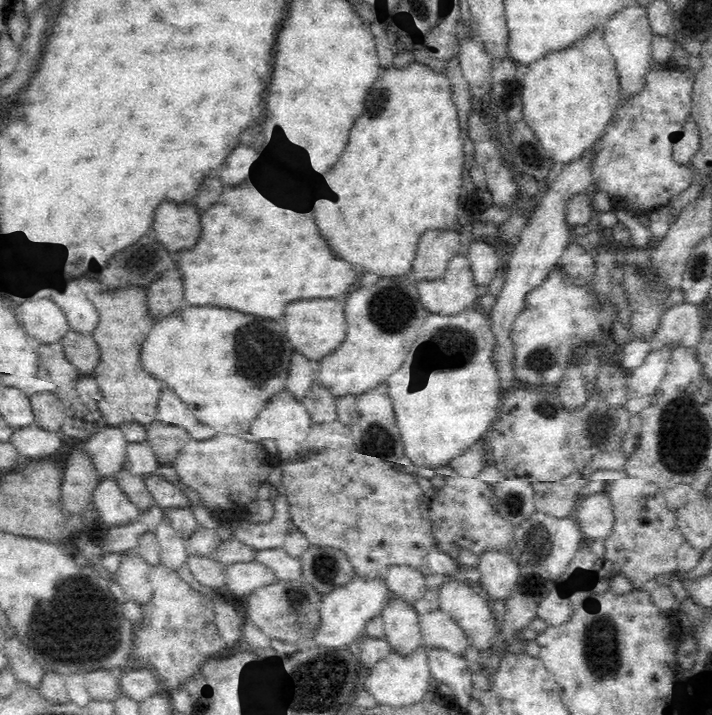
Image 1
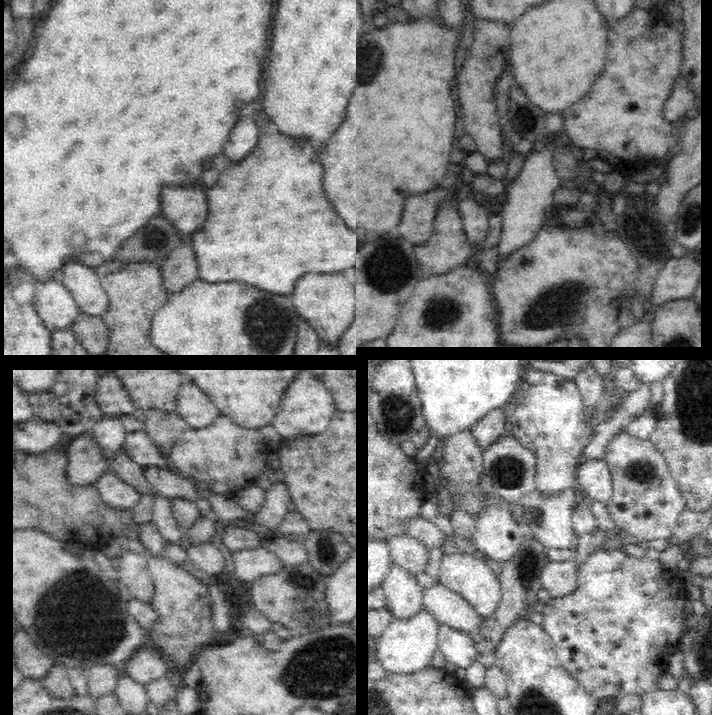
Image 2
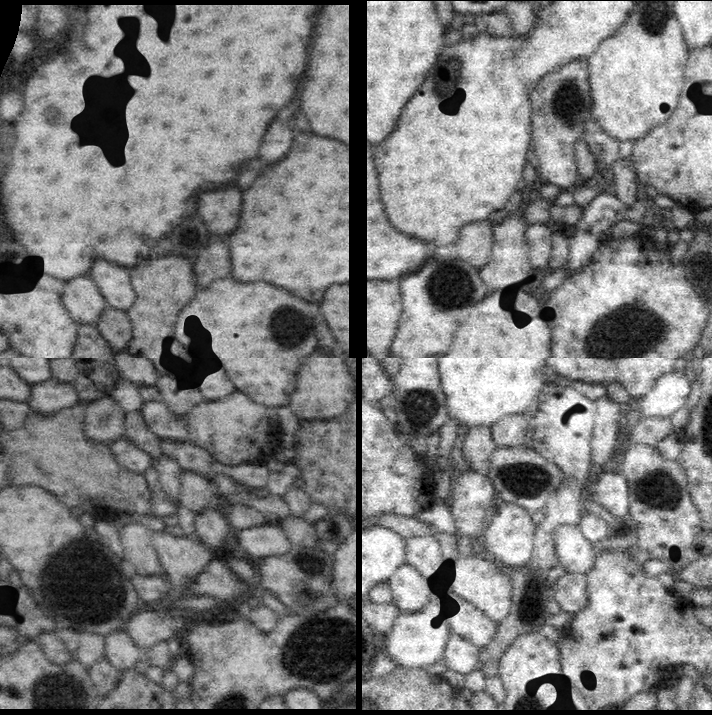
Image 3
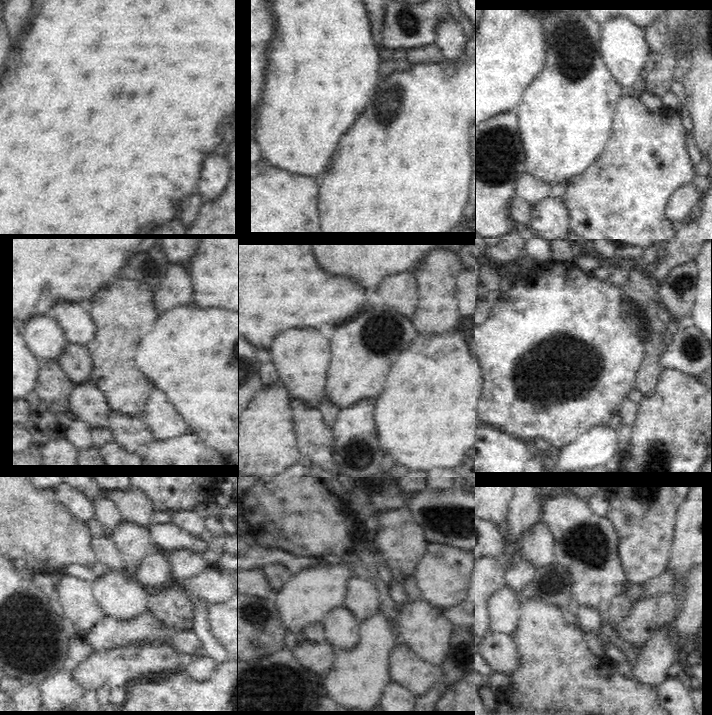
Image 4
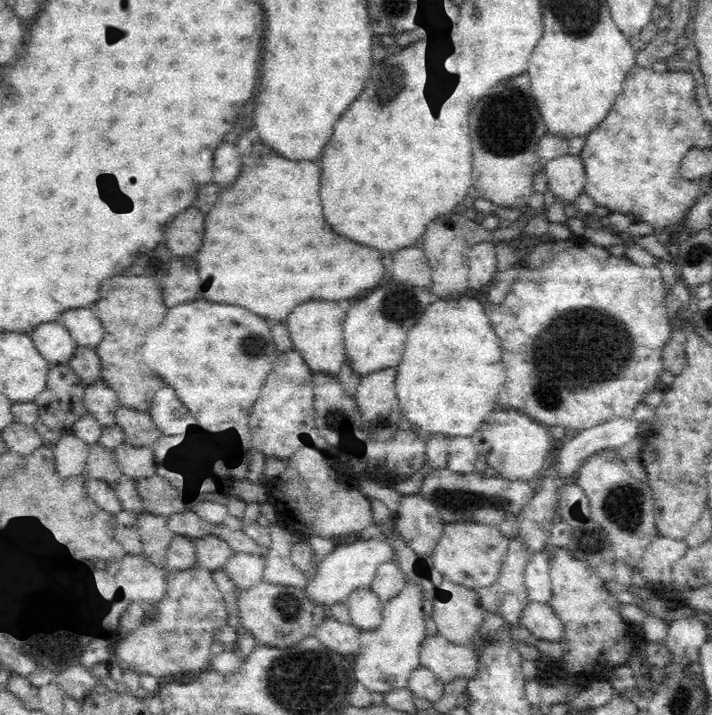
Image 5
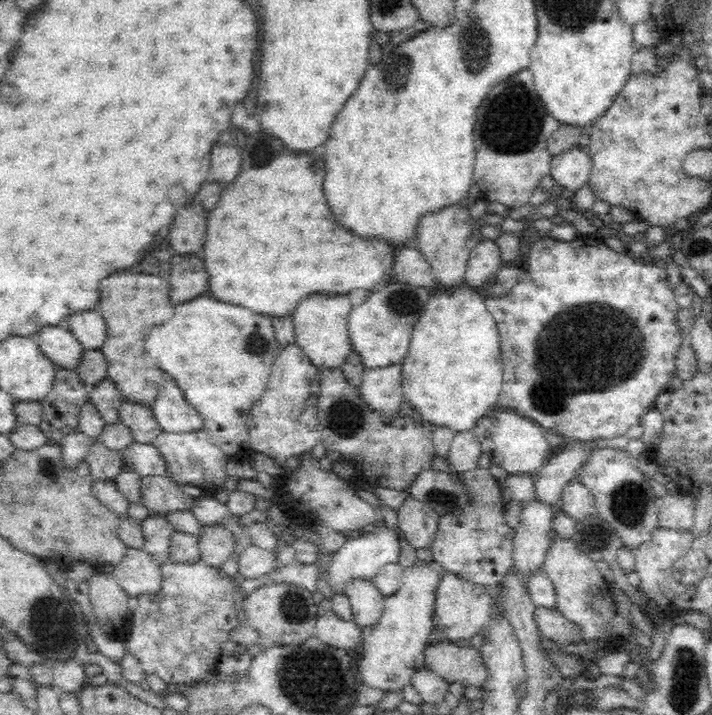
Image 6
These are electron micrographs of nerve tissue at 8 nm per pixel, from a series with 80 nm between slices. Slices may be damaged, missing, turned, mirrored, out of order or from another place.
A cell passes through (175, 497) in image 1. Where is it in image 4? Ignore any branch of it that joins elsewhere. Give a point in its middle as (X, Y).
(134, 507)

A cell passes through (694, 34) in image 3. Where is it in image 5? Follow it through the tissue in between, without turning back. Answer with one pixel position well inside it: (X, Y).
(630, 4)

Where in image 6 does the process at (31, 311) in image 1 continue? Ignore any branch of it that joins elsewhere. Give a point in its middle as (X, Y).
(55, 342)

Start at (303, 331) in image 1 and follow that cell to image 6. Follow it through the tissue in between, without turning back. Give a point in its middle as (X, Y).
(319, 323)

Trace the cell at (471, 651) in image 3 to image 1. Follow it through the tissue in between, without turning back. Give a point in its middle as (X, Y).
(446, 666)

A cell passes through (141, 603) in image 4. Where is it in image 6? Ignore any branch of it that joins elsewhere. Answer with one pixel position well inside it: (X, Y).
(138, 574)

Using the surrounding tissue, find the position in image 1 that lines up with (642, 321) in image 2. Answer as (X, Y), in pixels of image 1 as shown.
(650, 363)

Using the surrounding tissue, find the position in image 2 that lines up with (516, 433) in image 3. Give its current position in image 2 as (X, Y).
(497, 423)

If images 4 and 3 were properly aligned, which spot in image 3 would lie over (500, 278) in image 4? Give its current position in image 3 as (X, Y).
(576, 240)

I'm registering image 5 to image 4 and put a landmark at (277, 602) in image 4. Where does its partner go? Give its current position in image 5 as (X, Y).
(300, 590)

